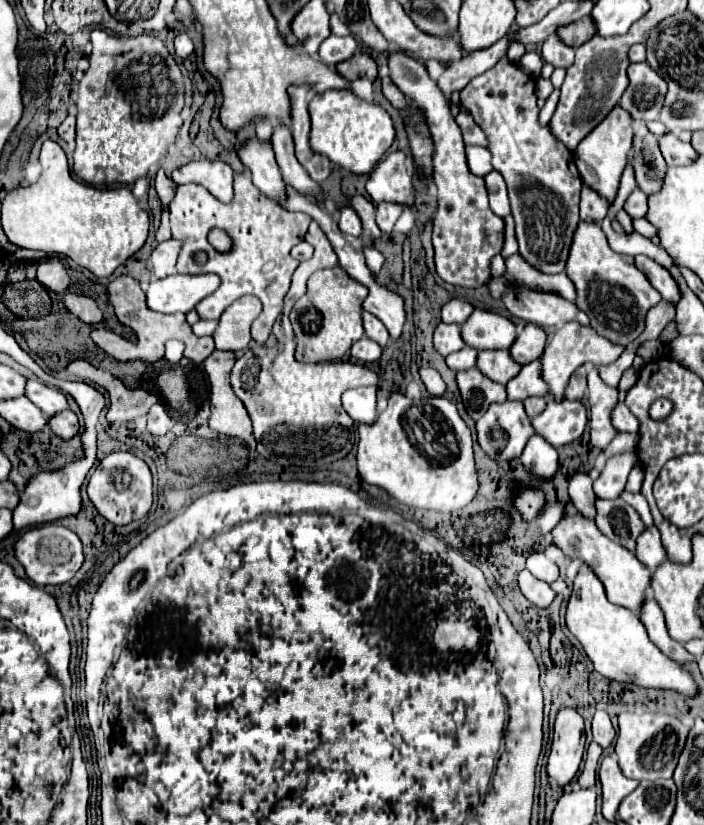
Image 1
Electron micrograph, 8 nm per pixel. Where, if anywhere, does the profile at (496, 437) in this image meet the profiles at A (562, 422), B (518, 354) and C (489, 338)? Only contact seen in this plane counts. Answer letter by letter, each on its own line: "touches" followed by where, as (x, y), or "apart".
A: touches (531, 426)
B: apart
C: apart

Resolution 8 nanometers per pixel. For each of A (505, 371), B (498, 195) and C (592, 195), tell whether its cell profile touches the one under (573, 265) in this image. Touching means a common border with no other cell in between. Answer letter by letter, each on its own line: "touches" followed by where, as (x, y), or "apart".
A: apart
B: apart
C: touches (590, 219)

